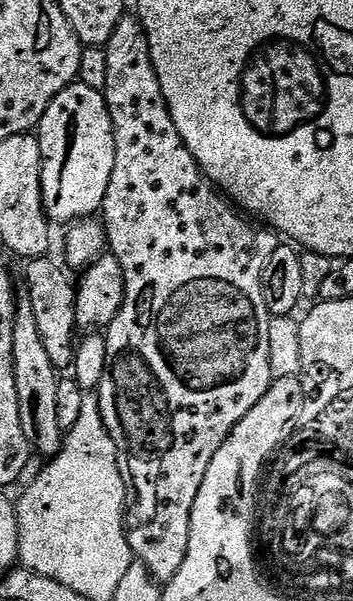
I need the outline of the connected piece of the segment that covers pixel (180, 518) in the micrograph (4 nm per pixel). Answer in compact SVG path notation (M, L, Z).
M122 16L120 23L116 23L112 31L112 39L104 48L108 59L108 79L104 96L114 124L116 167L108 183L108 191L104 195L100 217L104 222L109 252L120 263L126 280L124 303L116 319L112 319L112 323L105 330L104 336L108 351L108 377L111 382L114 380L114 389L118 392L118 425L122 428L120 441L124 446L124 465L128 470L129 480L132 482L132 500L129 502L125 519L126 538L130 544L131 554L150 568L150 575L155 581L165 583L174 578L176 571L180 571L188 555L192 507L196 503L200 483L204 483L204 475L208 475L208 463L212 463L212 455L220 451L222 444L230 438L231 431L240 423L240 419L244 419L244 415L248 415L248 411L252 411L252 407L256 407L256 403L264 399L264 395L270 390L275 380L270 362L271 315L262 294L262 272L272 251L278 249L280 237L275 230L265 224L255 223L249 216L239 212L219 192L214 182L203 173L198 161L190 154L190 148L184 143L184 139L180 139L176 131L176 123L172 123L172 115L166 106L160 79L154 70L146 29L137 16Z

